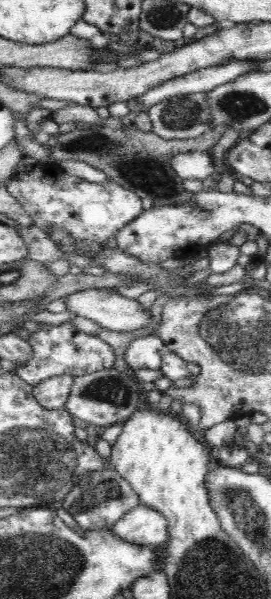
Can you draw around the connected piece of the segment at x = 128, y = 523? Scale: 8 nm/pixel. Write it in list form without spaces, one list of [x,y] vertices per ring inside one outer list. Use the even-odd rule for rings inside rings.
[[[142,506],[132,508],[109,529],[134,546],[158,546],[168,540],[168,519],[164,514]]]

